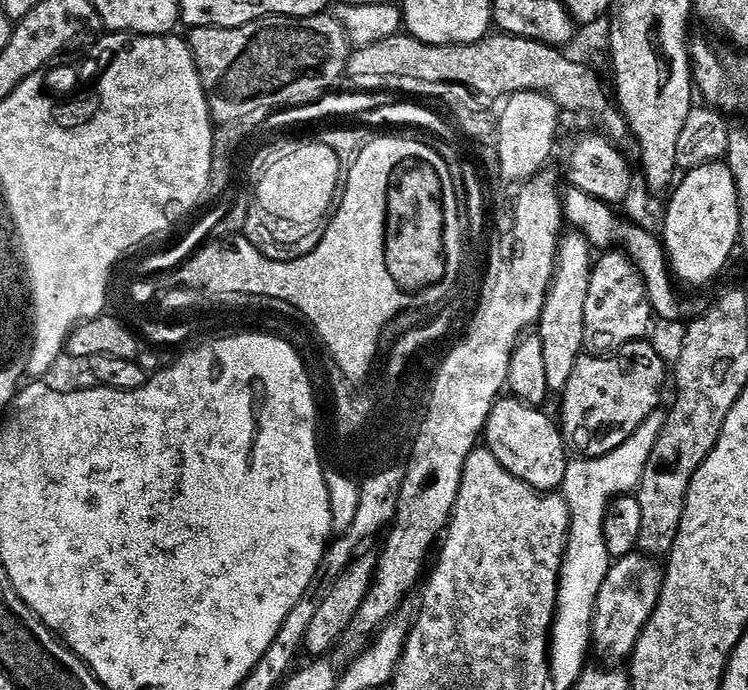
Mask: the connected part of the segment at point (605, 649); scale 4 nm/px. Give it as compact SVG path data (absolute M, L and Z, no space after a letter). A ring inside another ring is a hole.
M632 550L629 556L615 561L606 574L606 582L602 582L602 590L598 590L598 602L592 619L592 648L601 665L620 666L631 657L636 648L638 638L650 622L654 610L658 606L658 598L664 585L664 568L654 562L653 557Z

